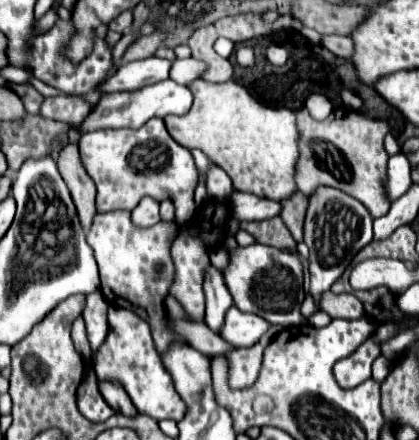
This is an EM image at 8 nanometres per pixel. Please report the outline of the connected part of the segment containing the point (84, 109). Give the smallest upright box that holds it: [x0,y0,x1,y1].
[40,96,90,142]

